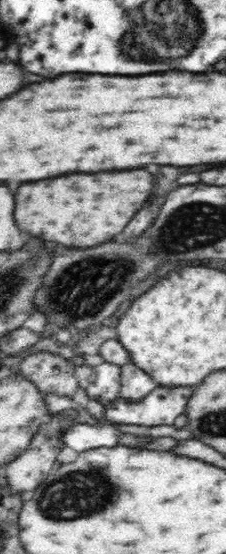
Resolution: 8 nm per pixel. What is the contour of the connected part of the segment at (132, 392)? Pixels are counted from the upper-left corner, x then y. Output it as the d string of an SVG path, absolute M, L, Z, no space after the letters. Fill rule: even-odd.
M133 363L122 365L120 368L121 385L119 397L127 400L127 402L138 402L158 386L155 380L152 380L147 373L141 371L141 369L135 369L135 364Z

